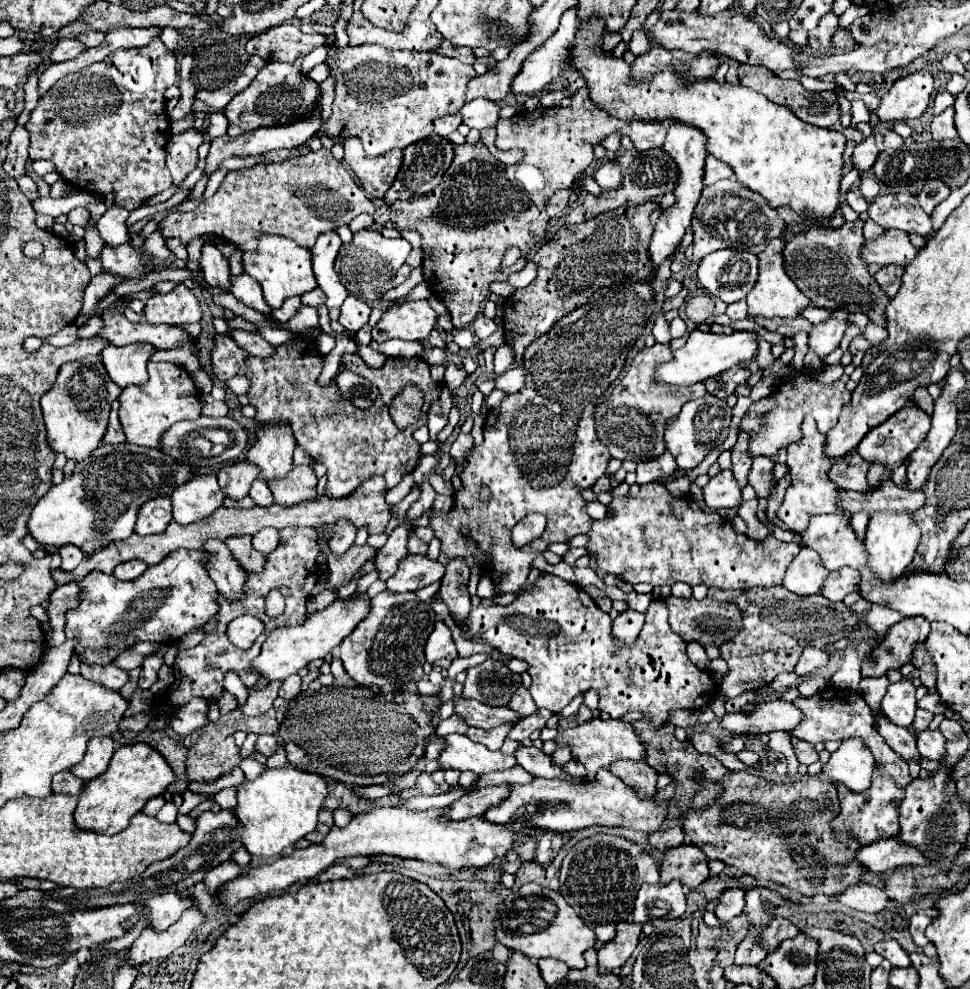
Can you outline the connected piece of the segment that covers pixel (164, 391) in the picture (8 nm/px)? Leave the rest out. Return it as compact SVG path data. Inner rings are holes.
M149 363L149 381L141 387L129 385L119 395L119 419L127 443L141 447L159 447L163 433L177 421L191 421L201 417L201 399L191 381L189 371L173 363Z

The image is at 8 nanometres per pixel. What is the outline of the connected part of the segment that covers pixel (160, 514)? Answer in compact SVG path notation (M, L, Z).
M157 497L147 501L139 509L139 519L135 523L135 533L153 535L167 529L171 521L171 501L169 497Z

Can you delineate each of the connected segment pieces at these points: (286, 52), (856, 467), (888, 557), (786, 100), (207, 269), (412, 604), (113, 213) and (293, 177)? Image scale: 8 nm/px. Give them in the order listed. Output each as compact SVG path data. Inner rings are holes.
M283 23L267 29L265 33L253 35L247 41L247 53L259 55L265 61L295 61L297 55L307 55L311 49L325 45L325 37L311 33L305 35L299 25Z
M853 453L847 455L841 463L831 467L831 479L841 487L849 491L861 491L867 493L867 469L869 463L861 459L861 455Z
M873 513L867 525L865 535L865 549L869 555L869 569L875 573L875 577L883 577L883 581L893 581L899 577L905 567L913 561L917 545L919 545L919 527L911 519L911 513Z
M741 65L739 67L739 81L741 81L741 85L745 85L745 87L761 93L761 95L765 95L769 101L773 101L777 105L785 105L787 109L791 109L805 123L811 123L811 125L817 125L817 127L835 129L835 131L845 133L847 137L853 137L851 129L843 129L841 127L841 121L839 121L839 117L841 117L839 105L835 103L835 95L831 91L823 91L823 93L807 91L799 81L775 77L775 73L771 73L769 69L763 69L761 65Z
M205 243L201 249L201 269L203 277L209 285L229 291L231 289L231 269L229 261L219 253L219 249L213 243Z
M385 589L371 599L371 613L339 645L339 657L345 671L359 685L367 689L375 687L381 693L417 689L417 683L423 679L425 641L435 621L433 607L415 593L393 593Z
M111 205L107 209L107 213L99 219L97 223L97 231L101 235L101 239L105 241L107 247L119 247L123 245L127 239L129 239L129 229L125 225L129 217L129 211L123 209L123 207L117 207L117 205Z
M321 147L319 151L309 151L303 157L287 159L283 163L269 163L269 165L255 165L251 169L229 171L223 183L219 185L217 193L209 197L205 203L197 207L197 211L189 213L173 213L157 223L157 231L163 239L179 239L185 245L199 237L219 237L225 241L235 243L241 251L255 251L259 245L261 235L281 235L297 241L301 247L313 247L321 233L335 231L339 225L349 225L361 213L375 215L373 201L365 195L365 191L351 179L347 167L333 159L331 151Z

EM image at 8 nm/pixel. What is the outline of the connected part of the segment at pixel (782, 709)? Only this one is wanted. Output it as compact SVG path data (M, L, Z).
M771 699L759 703L751 715L725 713L721 725L731 733L771 733L771 731L787 731L793 733L795 725L803 721L801 709L795 709L793 703L783 699Z

